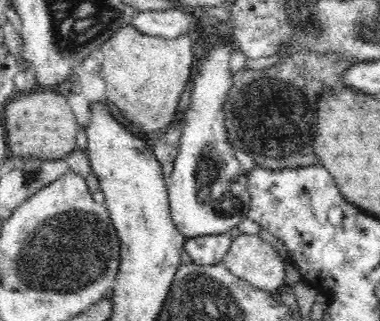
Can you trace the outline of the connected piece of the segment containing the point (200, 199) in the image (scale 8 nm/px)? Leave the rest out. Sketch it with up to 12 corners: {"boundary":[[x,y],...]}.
{"boundary":[[232,40],[209,44],[173,171],[170,215],[186,239],[248,216],[247,173],[224,105]]}

